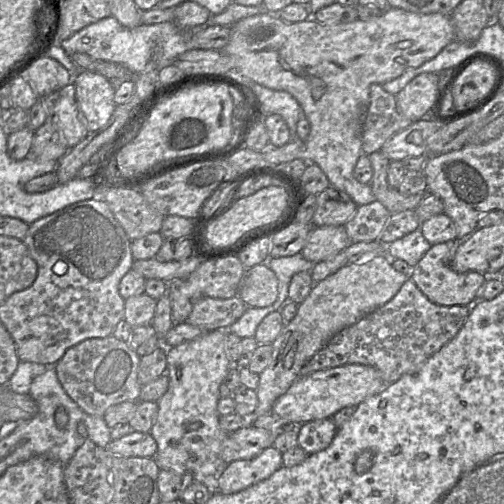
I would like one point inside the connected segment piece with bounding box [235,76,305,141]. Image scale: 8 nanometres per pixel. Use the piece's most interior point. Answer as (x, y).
(271, 101)

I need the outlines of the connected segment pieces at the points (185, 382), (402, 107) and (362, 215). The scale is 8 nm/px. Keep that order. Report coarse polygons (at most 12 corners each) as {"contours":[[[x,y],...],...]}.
{"contours":[[[226,330],[167,348],[149,431],[186,482],[227,463],[219,386]],[[421,73],[395,95],[412,122],[428,117],[438,73]],[[375,200],[358,206],[345,229],[353,243],[378,239],[390,219]]]}

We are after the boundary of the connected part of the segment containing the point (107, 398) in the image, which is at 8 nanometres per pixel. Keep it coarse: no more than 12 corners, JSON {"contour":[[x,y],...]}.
{"contour":[[111,335],[70,347],[54,367],[86,413],[138,401],[140,358]]}

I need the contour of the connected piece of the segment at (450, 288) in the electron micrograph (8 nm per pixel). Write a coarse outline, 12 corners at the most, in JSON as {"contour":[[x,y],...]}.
{"contour":[[459,240],[434,244],[411,278],[433,303],[471,307],[488,276],[452,269]]}

